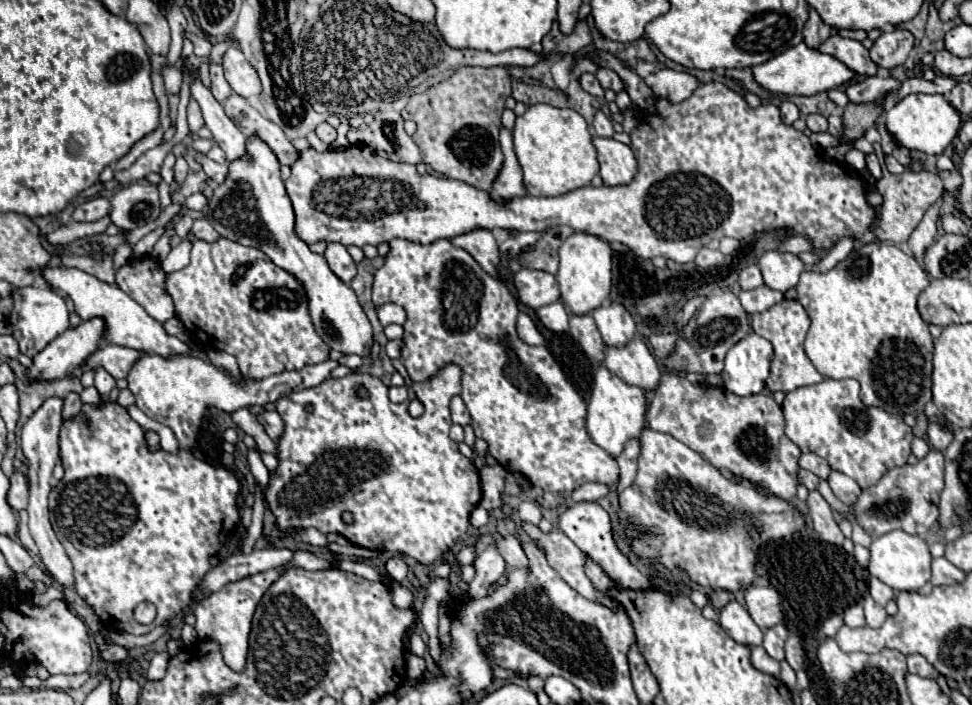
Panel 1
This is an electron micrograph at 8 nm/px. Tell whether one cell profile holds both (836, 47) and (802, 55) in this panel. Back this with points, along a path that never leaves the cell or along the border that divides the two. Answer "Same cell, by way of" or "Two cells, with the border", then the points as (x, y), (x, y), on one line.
Two cells, with the border (819, 50), (821, 53), (831, 55), (831, 57), (835, 57), (835, 59), (844, 63), (855, 72), (857, 77)

